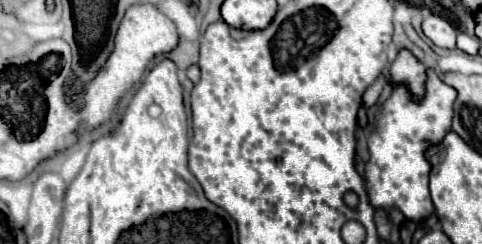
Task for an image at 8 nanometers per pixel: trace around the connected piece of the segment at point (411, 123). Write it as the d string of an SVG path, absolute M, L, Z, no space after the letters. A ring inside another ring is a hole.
M427 69L425 95L421 101L413 101L405 85L395 85L389 99L379 105L375 129L367 137L369 161L365 165L365 191L373 209L391 211L397 207L409 221L427 219L435 211L429 195L431 163L425 153L429 147L439 145L451 131L455 99L457 91L443 83L437 71Z

